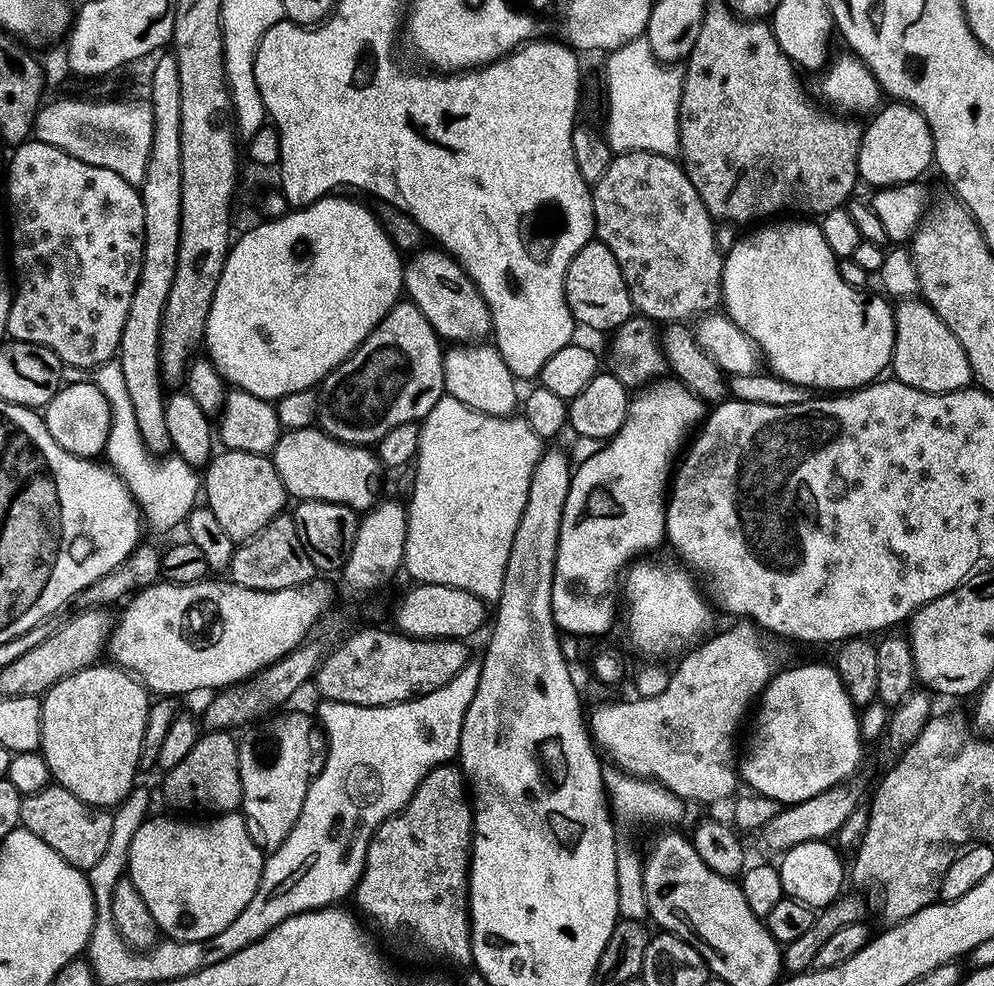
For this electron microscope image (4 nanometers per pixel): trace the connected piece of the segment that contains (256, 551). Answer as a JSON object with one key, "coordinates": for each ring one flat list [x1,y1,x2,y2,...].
{"coordinates":[[288,514,275,516,257,536,243,541,232,555,230,565,232,583,263,592,301,588,309,584,317,572,314,562,310,562,310,554,306,554,296,521]]}

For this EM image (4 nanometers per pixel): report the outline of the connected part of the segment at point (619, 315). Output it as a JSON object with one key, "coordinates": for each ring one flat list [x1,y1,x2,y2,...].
{"coordinates":[[592,239,570,262,564,279,564,297,572,311,572,318,577,325,597,328,600,332,611,333,620,324,630,319,624,313,624,296,628,292,626,282,622,278,622,270,618,270,618,258,610,254,610,250,601,240]]}

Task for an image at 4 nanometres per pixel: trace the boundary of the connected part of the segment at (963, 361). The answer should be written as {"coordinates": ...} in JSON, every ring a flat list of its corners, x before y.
{"coordinates":[[904,298,895,305,896,337,890,372,906,386,923,392,953,392,969,387,974,377,962,342,935,310,920,298]]}

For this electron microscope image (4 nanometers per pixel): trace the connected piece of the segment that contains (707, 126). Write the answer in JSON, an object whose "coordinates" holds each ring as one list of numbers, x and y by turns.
{"coordinates":[[723,3,711,5,710,10,705,11,704,20,700,24,700,33,696,39,696,45,692,48,692,54,688,57,686,61,686,67,688,67,688,73,685,71,682,76,682,87,680,89,680,151,678,153,679,163,682,165,684,173,690,178,692,185,698,190,698,194,702,198,702,202,707,206,709,214,712,215,717,221,724,220,729,216,736,224,744,224,747,220,752,220,755,216,768,216,764,218,772,218,775,212,784,212,787,208,793,208,793,213,804,214,800,212,816,212,815,214,823,214,839,208,841,206,847,205,850,197,853,195,851,193,855,190,856,184,858,185,858,173,856,170,856,163,858,162,858,154,860,153,860,141,862,139,862,128,861,125,856,125,852,118,841,118,836,114,829,114,827,111,819,112,814,105,808,101,808,96,806,93,800,89,800,84,796,81,797,69,794,67,791,60,784,55,784,51,778,46,776,41,776,34,772,31,771,27,767,23,761,22,756,18,737,18,731,11,726,10]]}

